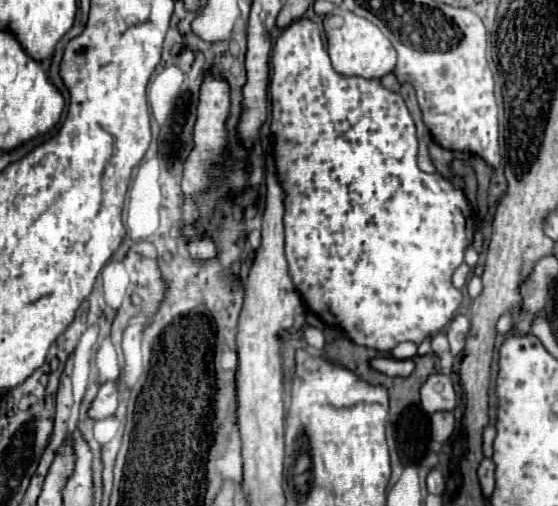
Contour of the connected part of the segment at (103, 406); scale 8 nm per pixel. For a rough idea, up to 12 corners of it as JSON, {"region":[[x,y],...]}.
{"region":[[116,382],[100,386],[88,418],[104,420],[116,412]]}

